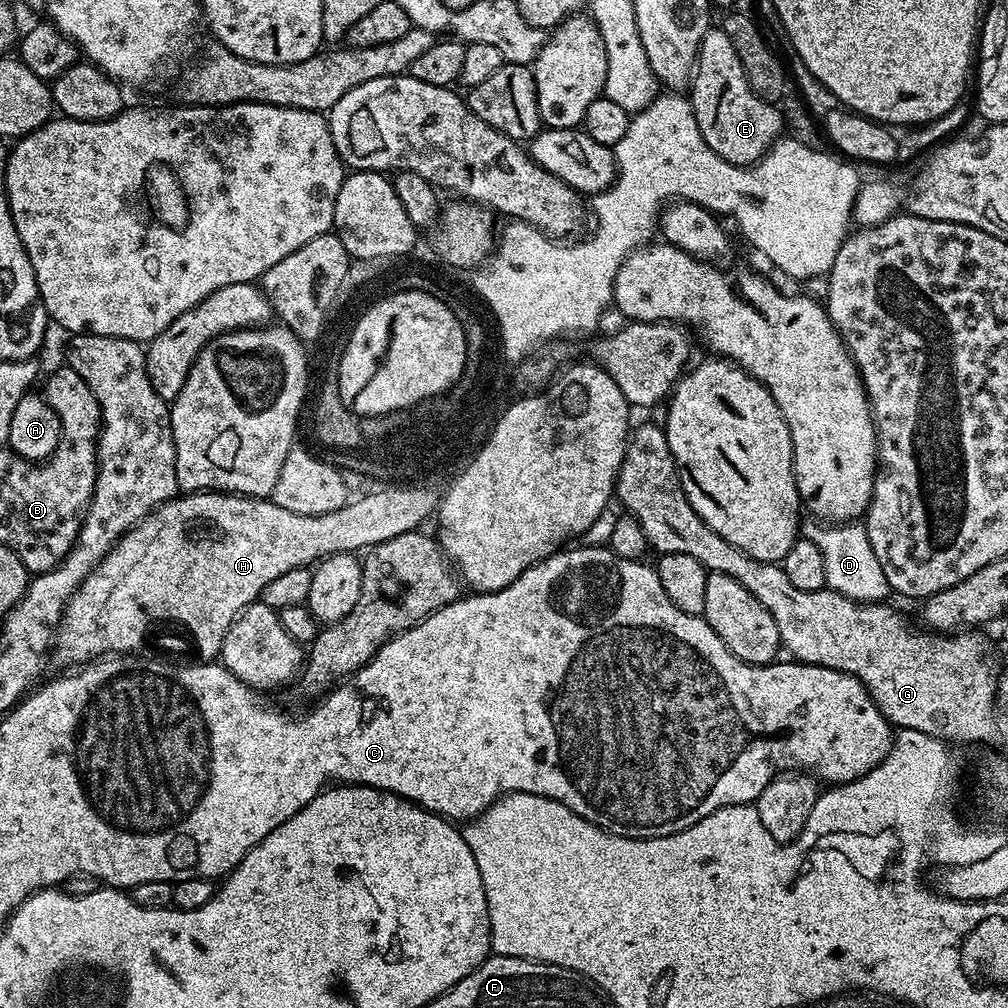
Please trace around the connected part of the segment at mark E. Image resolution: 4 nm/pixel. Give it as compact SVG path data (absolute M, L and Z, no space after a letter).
M709 27L701 40L690 81L690 99L692 113L702 138L706 138L706 146L731 164L755 164L785 131L781 109L758 98L758 94L750 90L742 62L738 62L738 54L734 54L734 46L730 38L726 38L723 27Z

